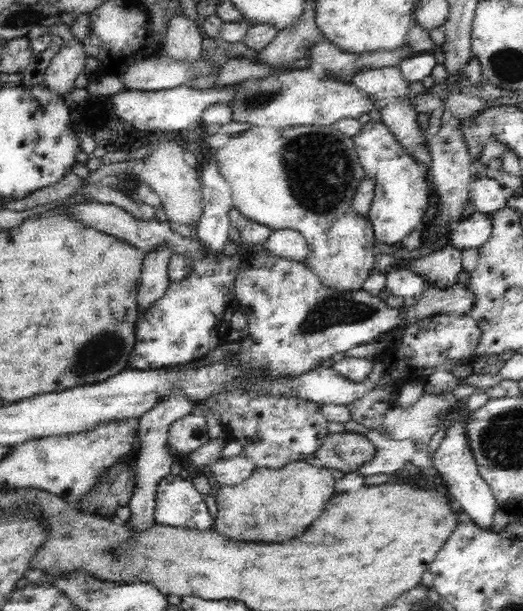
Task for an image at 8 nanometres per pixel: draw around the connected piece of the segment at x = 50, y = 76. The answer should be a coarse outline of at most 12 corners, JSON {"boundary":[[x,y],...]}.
{"boundary":[[64,43],[44,84],[63,97],[85,70],[85,44]]}

